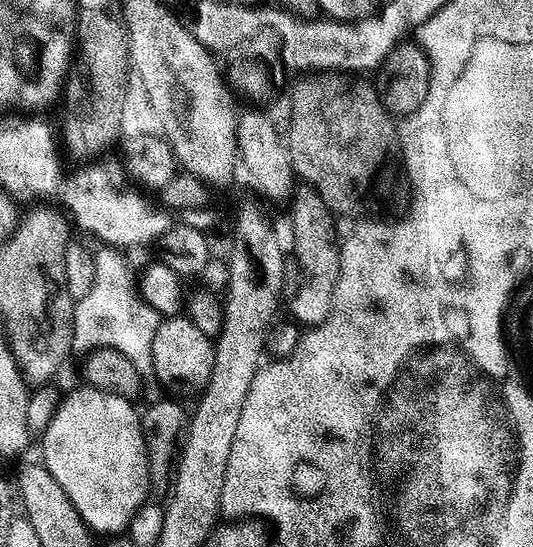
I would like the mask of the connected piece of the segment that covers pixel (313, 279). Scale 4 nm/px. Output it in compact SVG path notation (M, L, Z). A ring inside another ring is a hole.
M307 184L297 185L296 189L293 190L290 199L290 207L291 206L292 246L296 249L296 262L300 265L301 272L304 273L304 286L298 287L296 295L292 298L293 316L291 317L300 324L324 322L329 311L332 310L332 293L334 292L336 281L340 275L340 246L338 245L338 238L336 242L336 226L332 223L332 221L334 221L334 215L322 200L322 196L318 196L318 192Z

